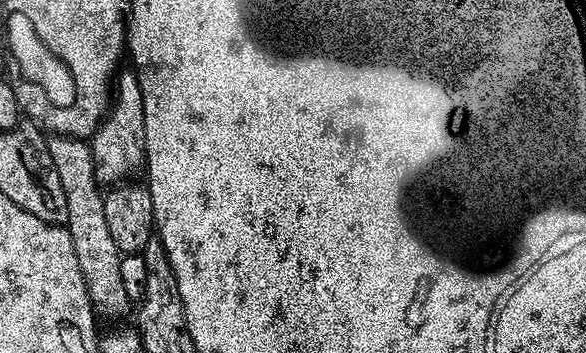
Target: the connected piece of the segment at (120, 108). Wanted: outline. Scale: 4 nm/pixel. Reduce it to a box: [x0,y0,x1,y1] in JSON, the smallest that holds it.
[89,72,147,186]

